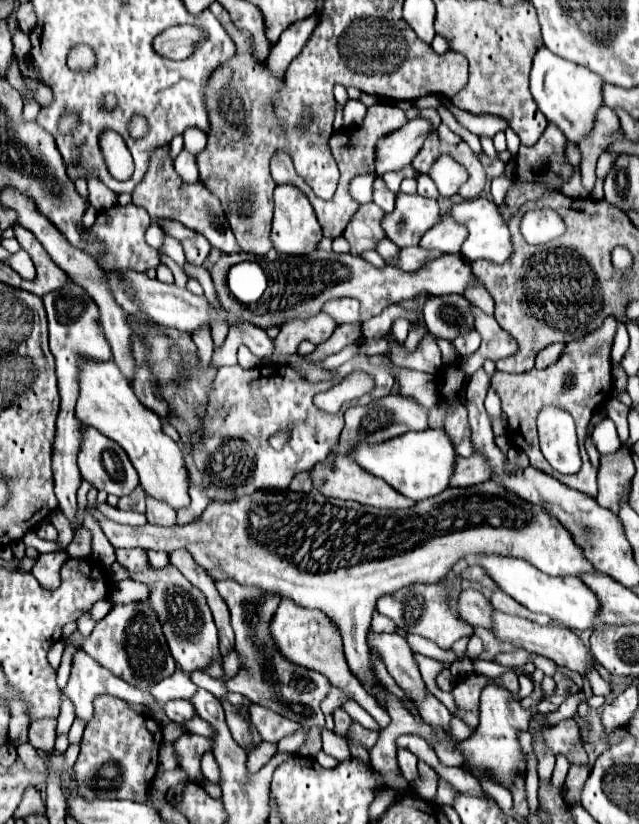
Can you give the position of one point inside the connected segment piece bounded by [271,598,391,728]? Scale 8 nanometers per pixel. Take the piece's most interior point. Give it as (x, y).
(309, 638)

